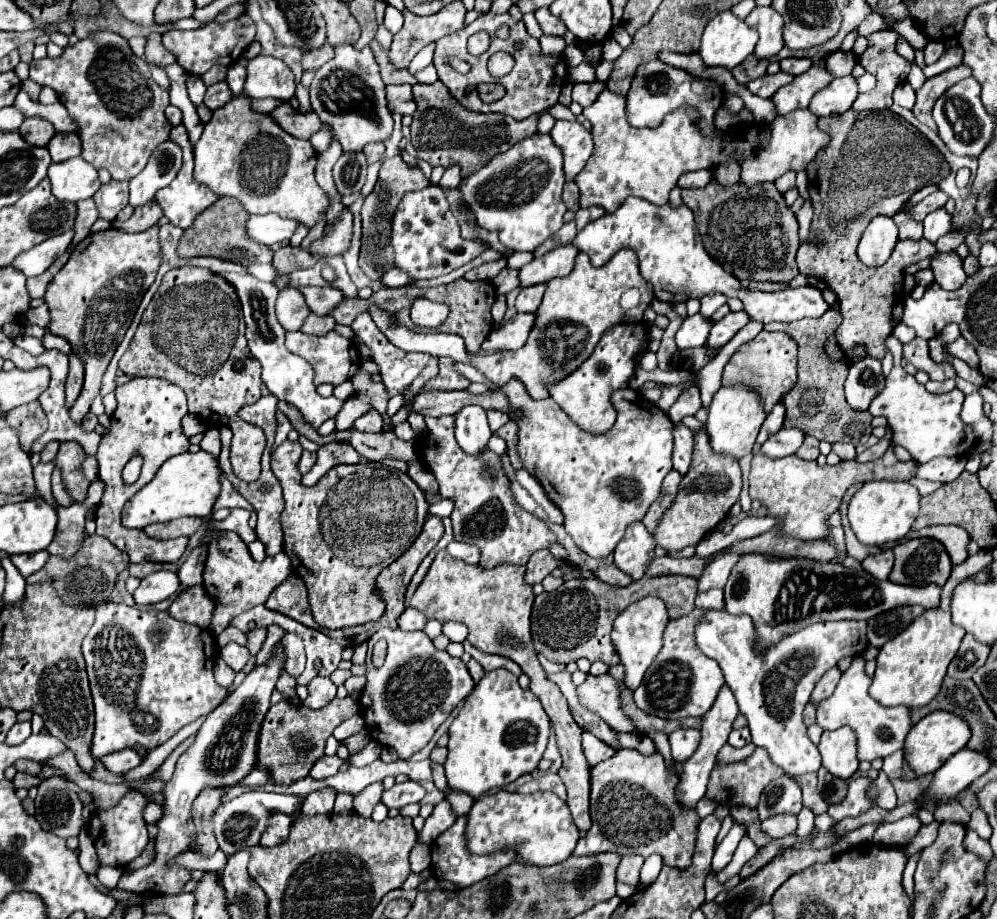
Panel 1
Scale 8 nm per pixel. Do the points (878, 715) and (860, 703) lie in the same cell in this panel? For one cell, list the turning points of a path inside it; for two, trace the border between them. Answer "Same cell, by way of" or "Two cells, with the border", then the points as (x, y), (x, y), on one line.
Same cell, by way of (870, 707)

